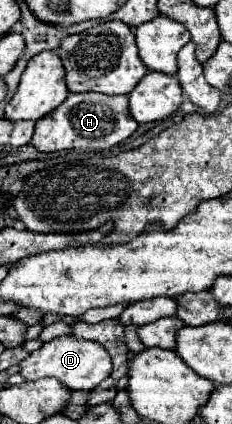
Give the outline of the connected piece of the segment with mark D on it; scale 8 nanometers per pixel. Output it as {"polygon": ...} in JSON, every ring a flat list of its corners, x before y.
{"polygon":[[59,336,45,342,39,350,31,352,21,364,21,376,25,380,39,380,45,376,53,376,69,390,93,390,101,380,111,374,111,358,105,348,91,340,77,340,73,336]]}

